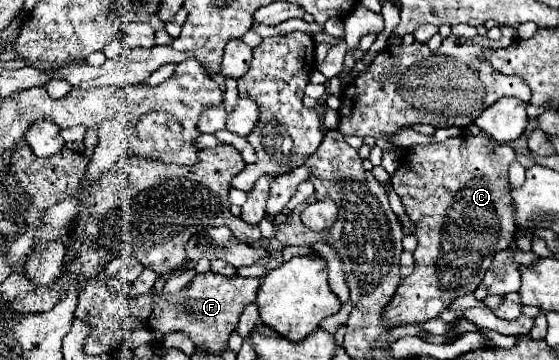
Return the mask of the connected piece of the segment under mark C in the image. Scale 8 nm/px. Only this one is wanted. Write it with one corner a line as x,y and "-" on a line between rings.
485,134
455,136
441,144
419,144
401,152
399,166
393,174
393,188
399,194
409,220
415,224
415,272
399,282
391,302
385,306
381,314
385,328
423,324
437,318
455,298
473,294
489,270
493,256
511,246
515,238
515,220
513,206
509,206
509,194
505,194
505,184
509,184
509,164
513,160
513,148
493,142
493,138
487,138

